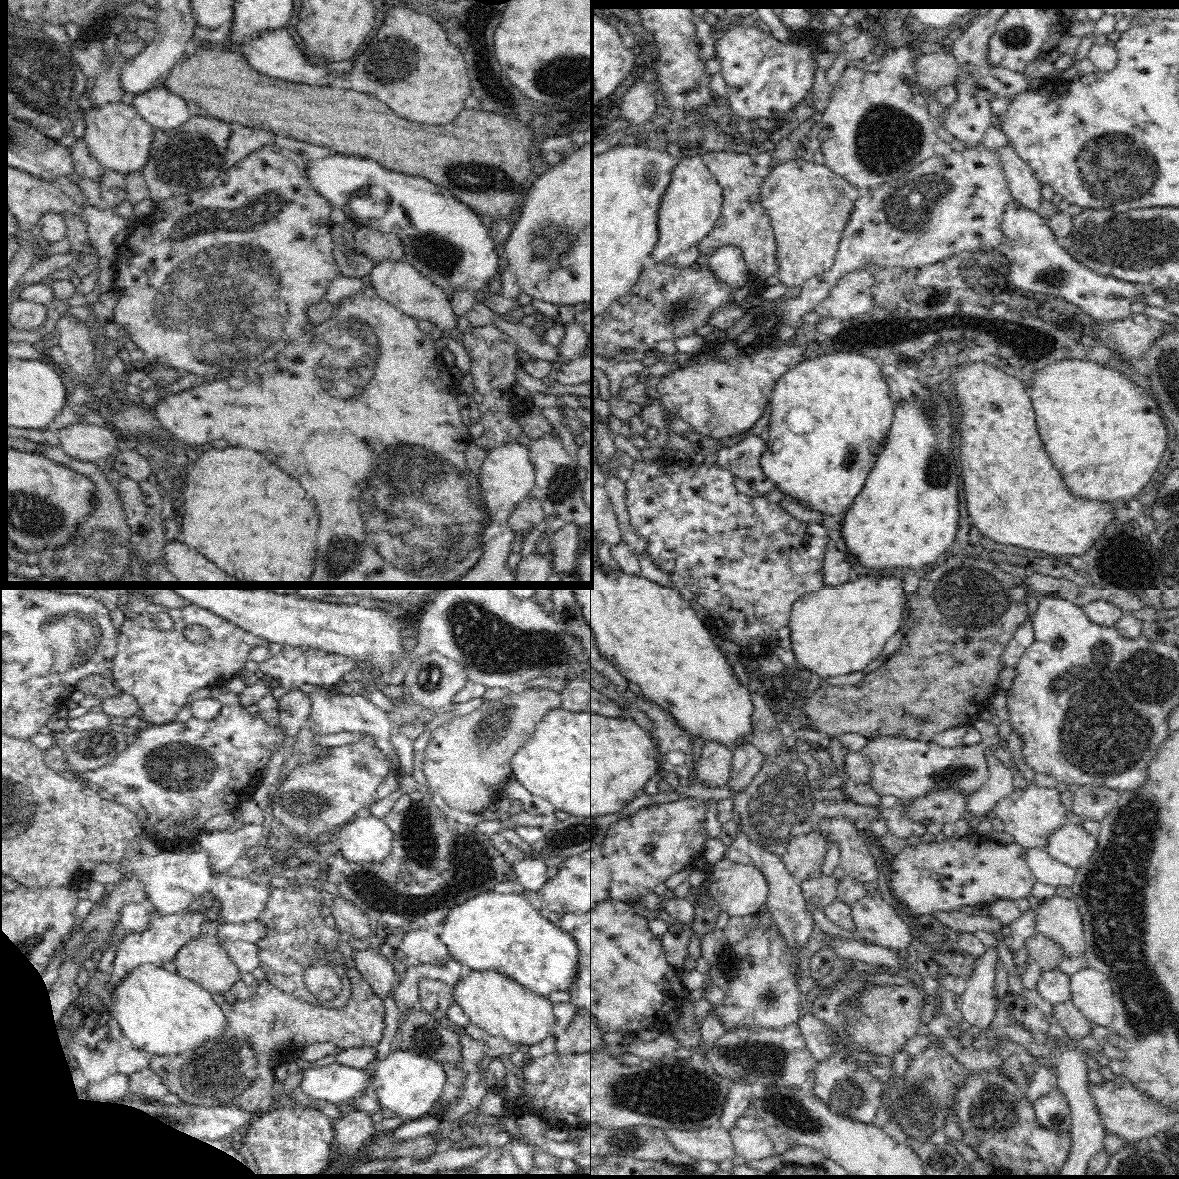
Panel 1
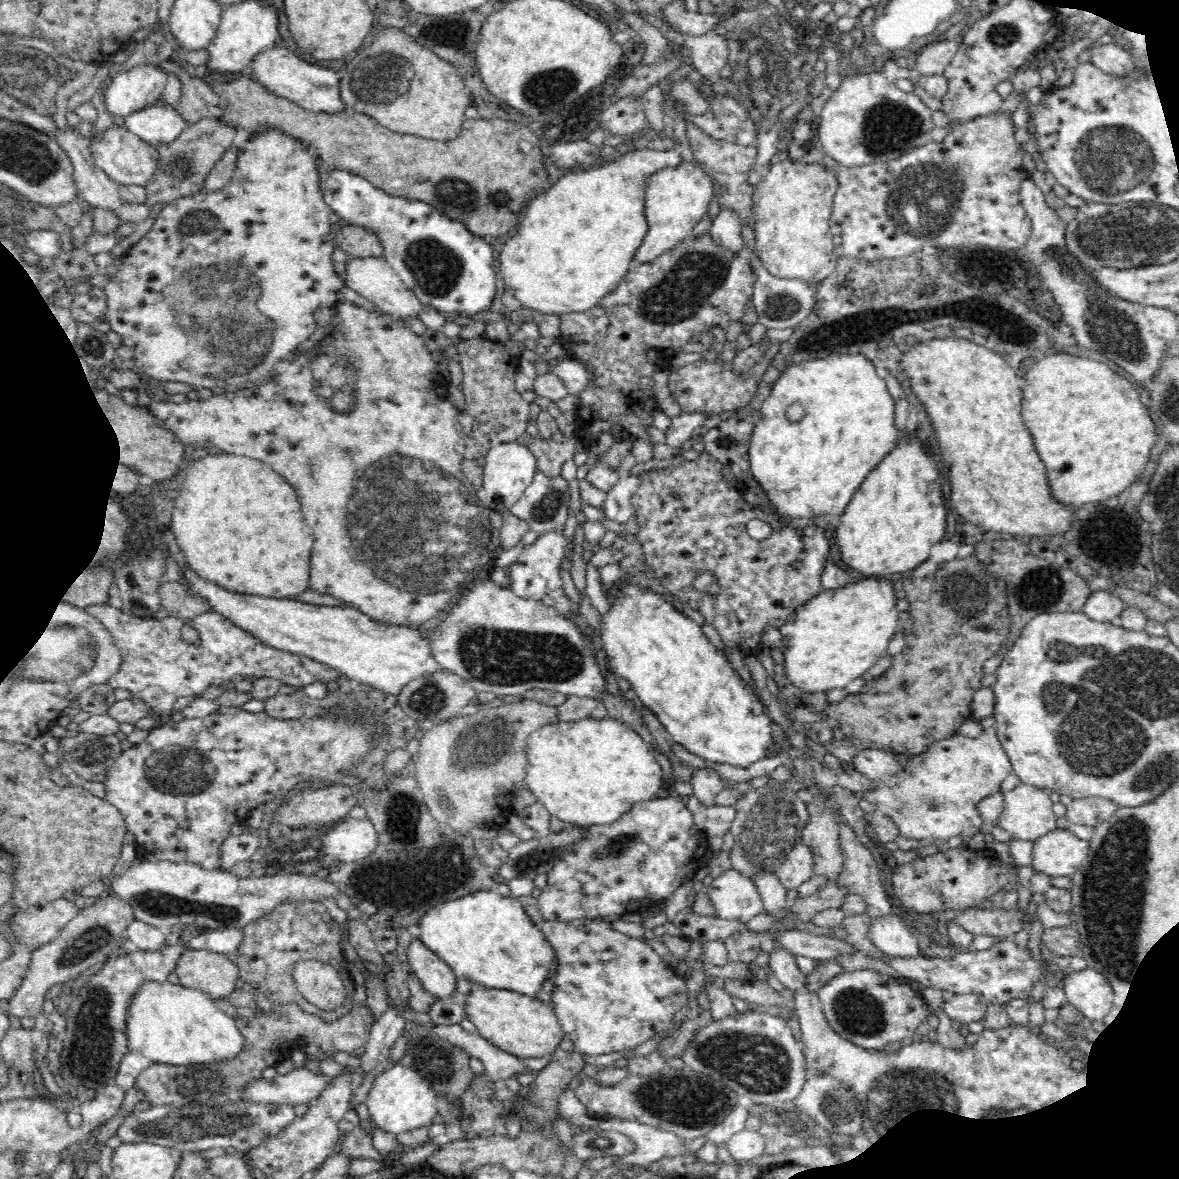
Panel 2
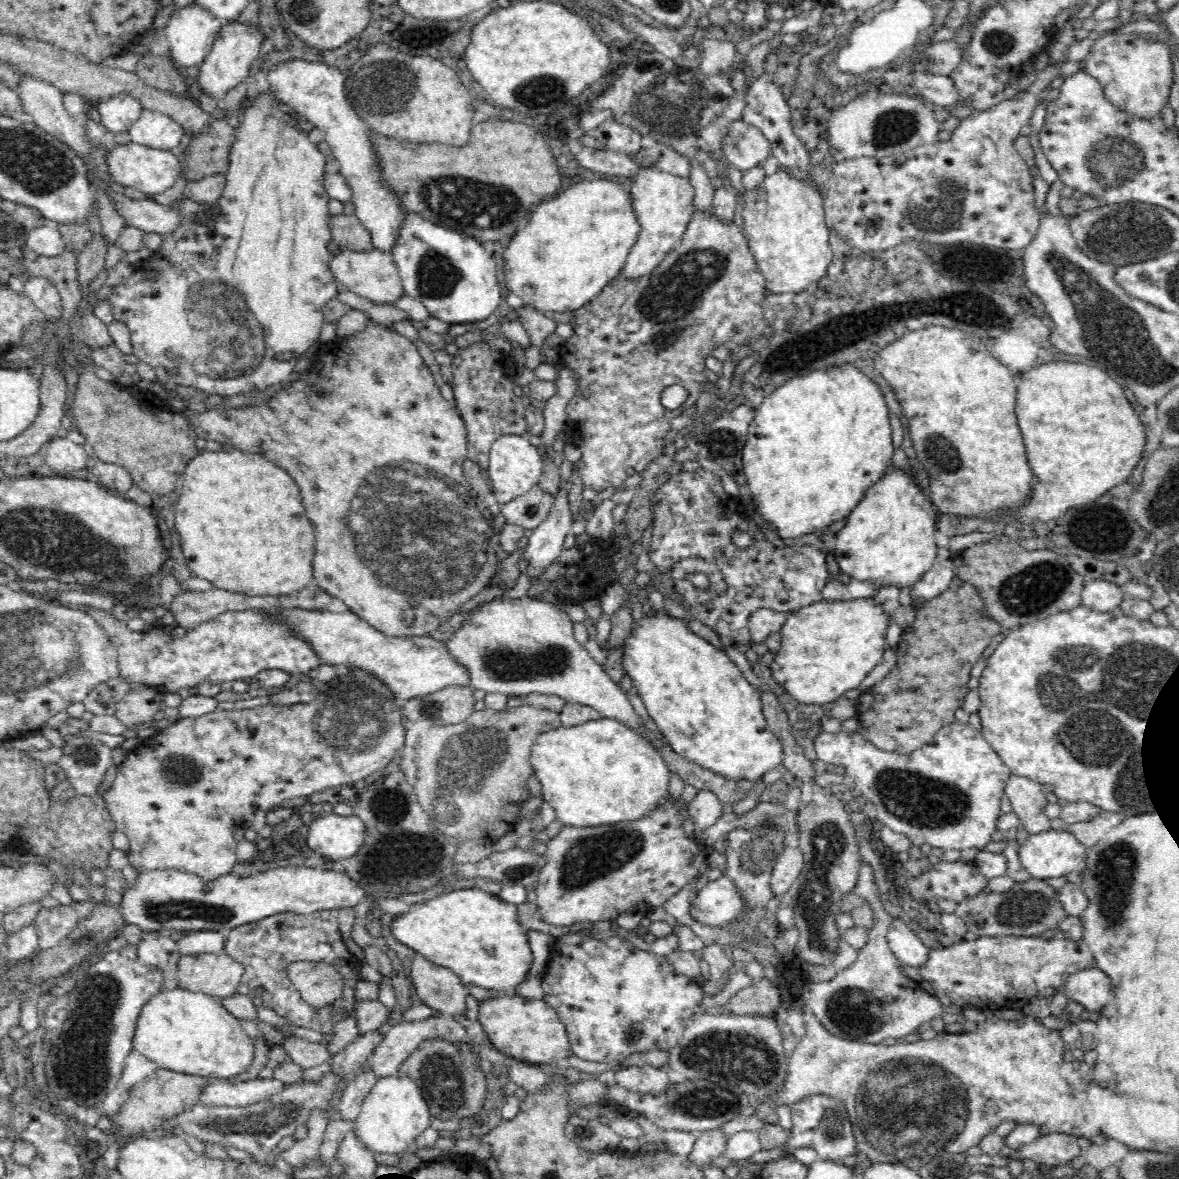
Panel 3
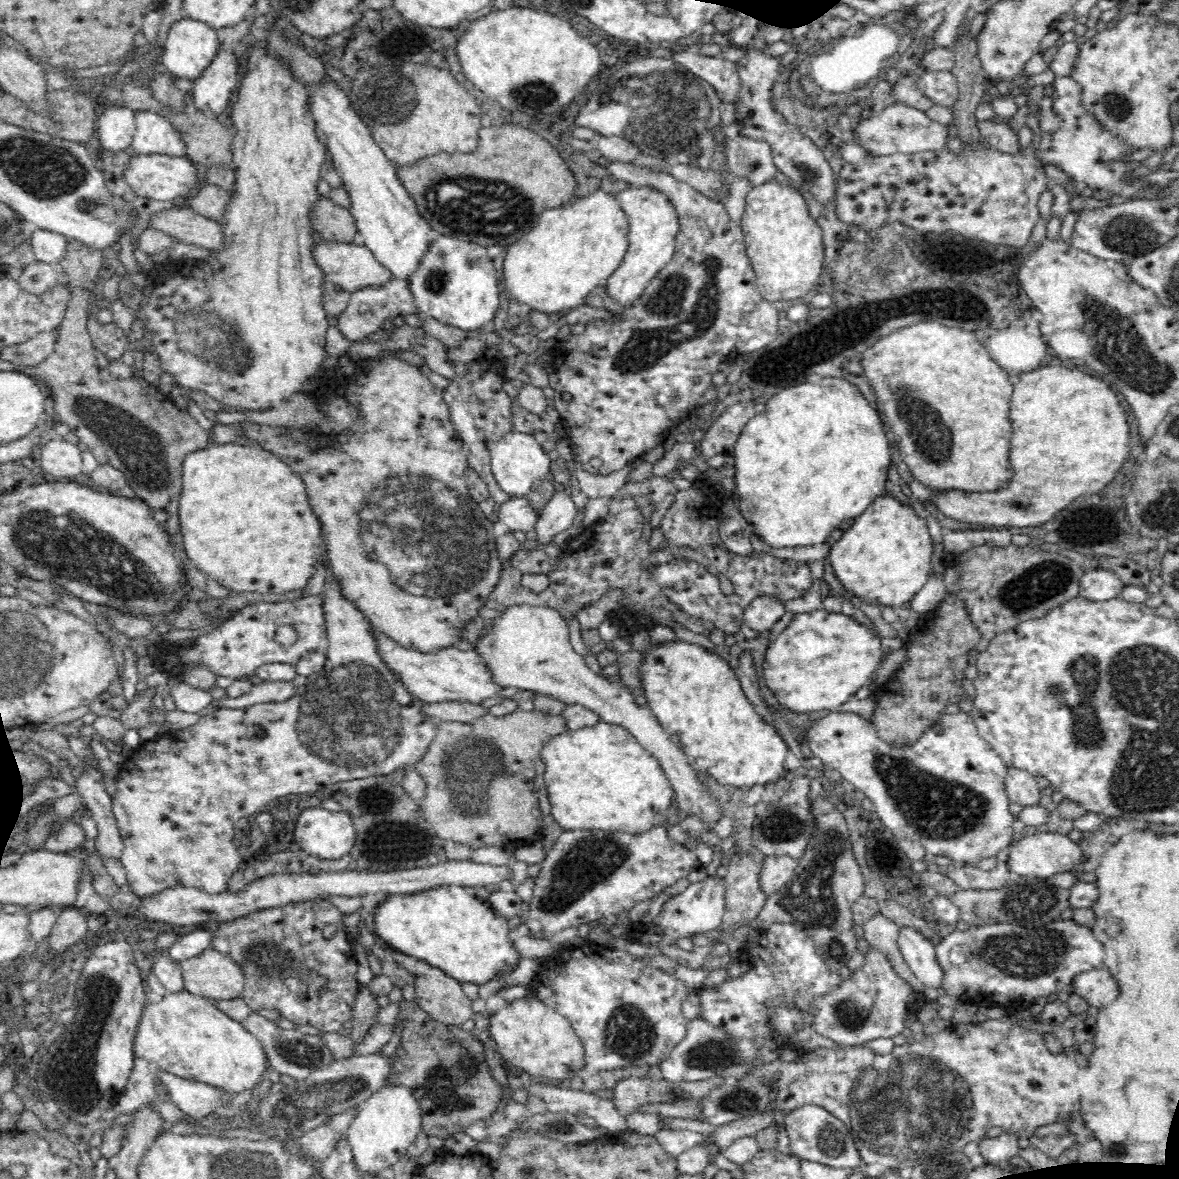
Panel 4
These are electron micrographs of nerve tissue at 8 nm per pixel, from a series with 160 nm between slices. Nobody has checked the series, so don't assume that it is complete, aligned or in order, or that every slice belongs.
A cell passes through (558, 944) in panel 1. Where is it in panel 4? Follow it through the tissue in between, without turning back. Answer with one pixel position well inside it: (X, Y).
(447, 926)

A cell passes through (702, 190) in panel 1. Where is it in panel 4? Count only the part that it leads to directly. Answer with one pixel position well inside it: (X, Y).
(653, 228)

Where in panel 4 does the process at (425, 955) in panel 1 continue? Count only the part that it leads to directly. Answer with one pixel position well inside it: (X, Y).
(441, 996)

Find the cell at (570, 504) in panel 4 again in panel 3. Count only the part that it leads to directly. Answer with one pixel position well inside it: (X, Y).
(551, 538)

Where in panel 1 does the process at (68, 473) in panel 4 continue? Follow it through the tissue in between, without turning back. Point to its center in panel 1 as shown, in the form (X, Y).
(85, 442)

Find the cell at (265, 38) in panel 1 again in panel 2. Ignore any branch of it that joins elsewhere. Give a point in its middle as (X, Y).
(315, 88)

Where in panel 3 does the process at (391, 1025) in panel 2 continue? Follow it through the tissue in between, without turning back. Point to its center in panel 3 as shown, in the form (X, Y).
(351, 1105)

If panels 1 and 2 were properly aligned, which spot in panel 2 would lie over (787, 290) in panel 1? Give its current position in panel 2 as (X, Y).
(783, 281)

